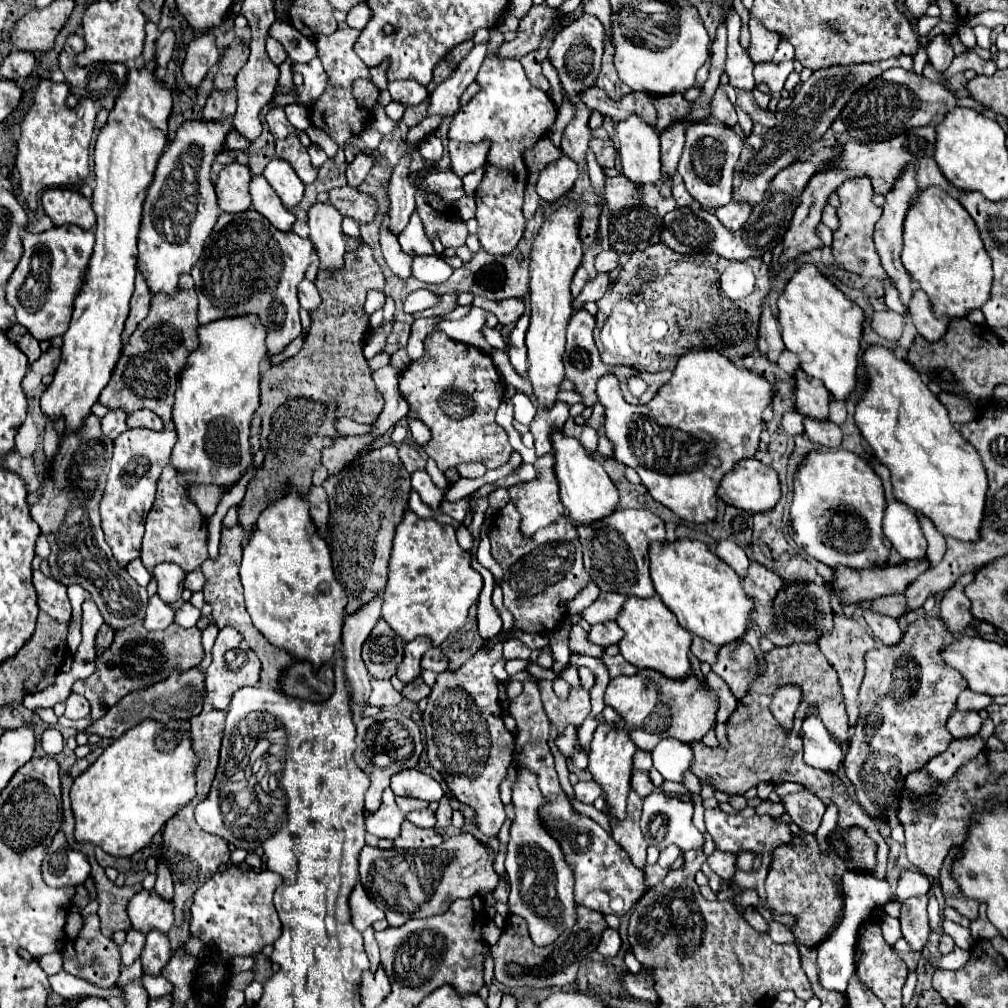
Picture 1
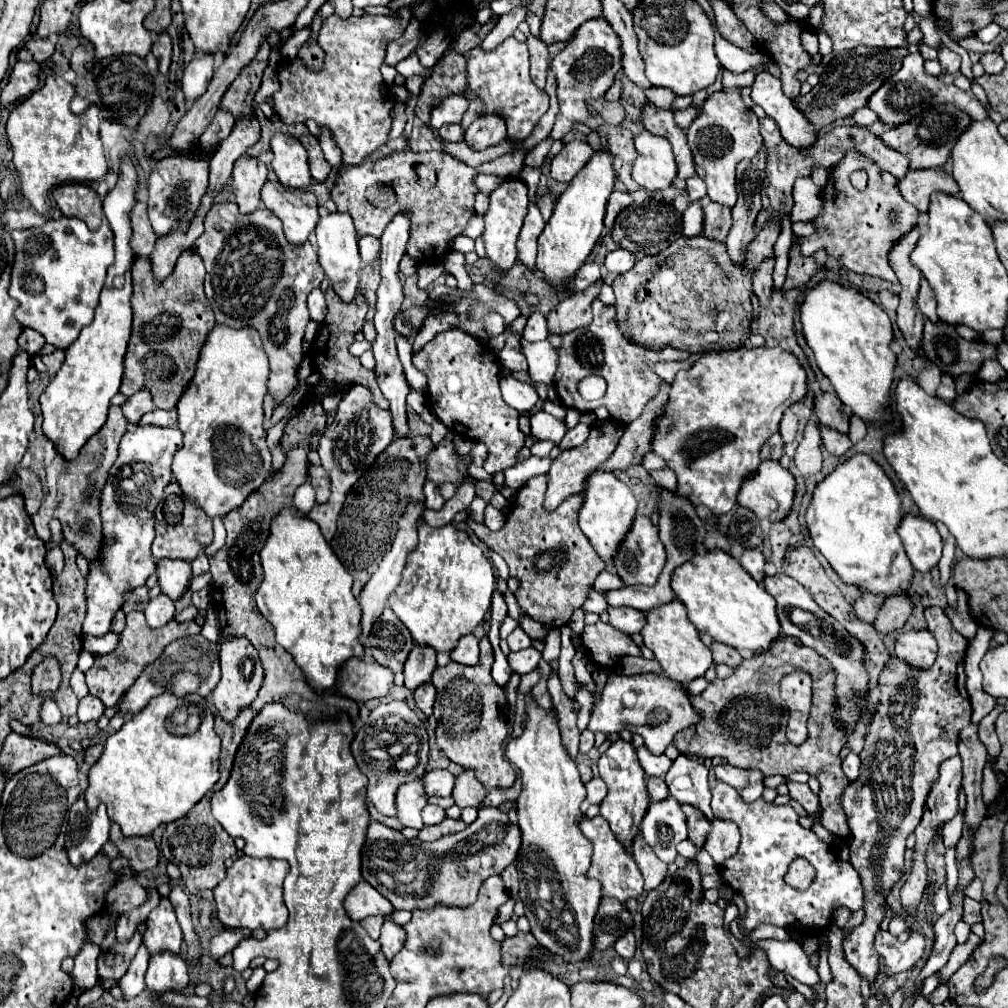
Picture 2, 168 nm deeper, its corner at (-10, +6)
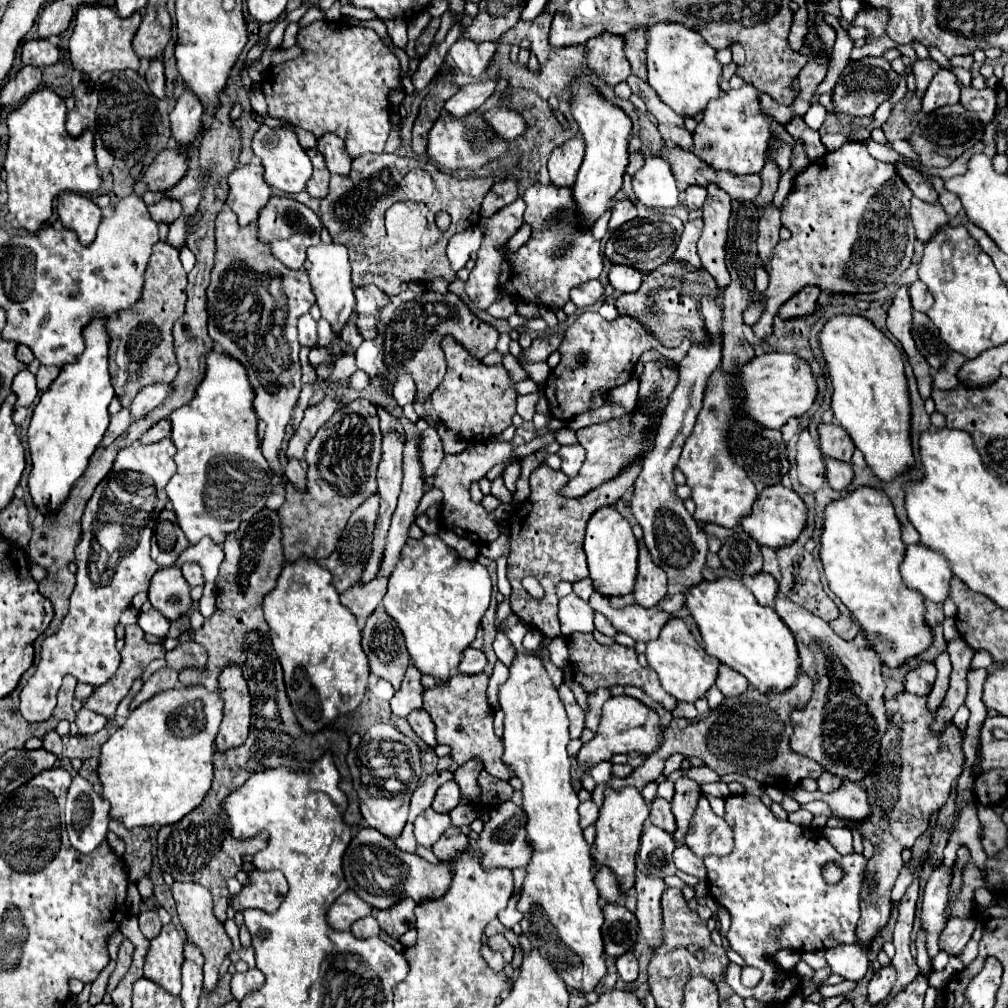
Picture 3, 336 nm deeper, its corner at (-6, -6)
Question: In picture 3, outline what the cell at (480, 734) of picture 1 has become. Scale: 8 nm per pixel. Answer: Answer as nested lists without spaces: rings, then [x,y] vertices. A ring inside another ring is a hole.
[[[454,674],[446,682],[436,684],[424,692],[424,710],[432,716],[436,724],[438,744],[450,746],[450,758],[454,764],[462,766],[468,760],[478,760],[484,770],[500,780],[512,778],[512,772],[500,764],[502,740],[494,734],[494,710],[486,698],[488,676],[482,674]]]

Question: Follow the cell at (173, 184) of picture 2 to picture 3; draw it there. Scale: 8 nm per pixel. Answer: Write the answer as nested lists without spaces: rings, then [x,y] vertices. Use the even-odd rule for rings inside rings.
[[[162,196],[162,200],[148,206],[148,210],[156,224],[172,224],[182,214],[182,204],[178,200]]]

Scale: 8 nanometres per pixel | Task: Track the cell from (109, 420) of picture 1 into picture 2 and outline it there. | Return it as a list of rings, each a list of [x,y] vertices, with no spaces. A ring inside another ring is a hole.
[[[140,390],[136,394],[132,394],[126,404],[122,406],[124,416],[128,418],[128,422],[138,422],[144,414],[152,412],[156,406],[152,404],[152,394],[148,390]]]

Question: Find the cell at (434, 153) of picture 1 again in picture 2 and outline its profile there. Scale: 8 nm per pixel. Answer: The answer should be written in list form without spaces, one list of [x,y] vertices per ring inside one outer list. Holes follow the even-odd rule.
[[[446,124],[446,126],[440,128],[438,132],[440,132],[440,138],[442,138],[442,140],[448,140],[448,142],[462,142],[466,130],[464,130],[460,124]]]

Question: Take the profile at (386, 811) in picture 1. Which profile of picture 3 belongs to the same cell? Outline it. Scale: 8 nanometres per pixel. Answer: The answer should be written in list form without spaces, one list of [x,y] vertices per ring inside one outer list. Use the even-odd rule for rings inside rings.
[[[436,772],[436,774],[428,776],[428,778],[416,788],[416,792],[412,794],[412,800],[410,800],[410,816],[408,816],[408,822],[410,822],[410,824],[414,824],[414,820],[432,804],[436,790],[438,790],[444,782],[448,782],[448,780],[452,780],[452,774],[450,774],[450,772]]]

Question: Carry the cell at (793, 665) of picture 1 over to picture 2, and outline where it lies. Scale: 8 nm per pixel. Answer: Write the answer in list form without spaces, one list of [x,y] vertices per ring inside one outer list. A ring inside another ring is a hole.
[[[784,636],[782,640],[778,640],[776,644],[772,644],[772,648],[764,654],[756,654],[750,660],[744,660],[740,668],[736,668],[736,672],[726,678],[714,678],[712,684],[708,684],[708,688],[692,698],[692,706],[700,712],[700,724],[694,724],[692,728],[684,728],[674,736],[674,746],[680,750],[680,754],[694,754],[694,756],[702,756],[702,758],[714,758],[714,756],[722,756],[728,760],[730,766],[734,768],[744,768],[744,770],[752,770],[758,768],[764,772],[764,776],[772,776],[772,774],[782,774],[782,776],[790,776],[792,772],[808,772],[810,776],[816,776],[822,784],[820,790],[820,806],[824,808],[822,812],[822,824],[828,828],[828,832],[832,832],[836,838],[846,840],[846,836],[850,834],[850,828],[846,824],[846,814],[840,806],[840,794],[844,792],[844,788],[850,784],[848,778],[842,772],[842,764],[838,758],[838,752],[842,750],[842,746],[846,744],[844,732],[836,728],[832,712],[836,712],[834,702],[834,670],[828,664],[828,660],[824,660],[818,652],[814,652],[812,648],[794,644],[794,638]],[[792,670],[806,670],[812,676],[812,707],[810,718],[807,722],[808,740],[800,746],[794,746],[786,740],[786,724],[788,724],[788,716],[786,716],[786,708],[780,702],[780,680],[792,672]]]

